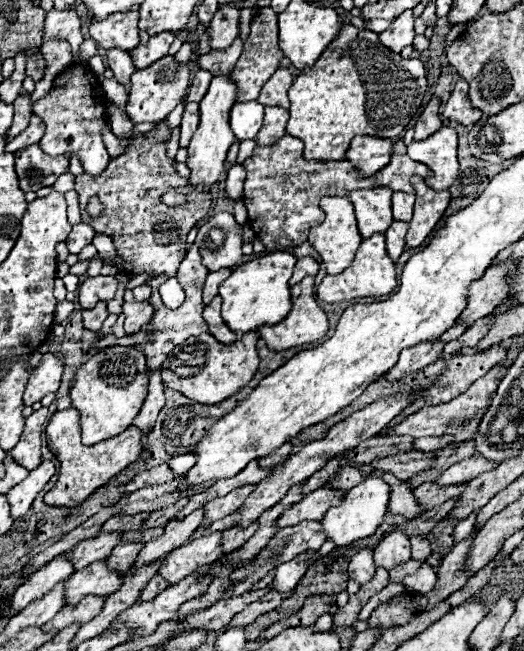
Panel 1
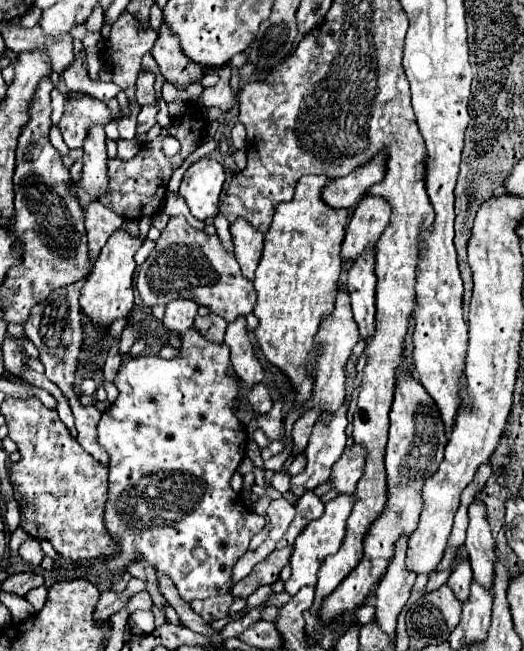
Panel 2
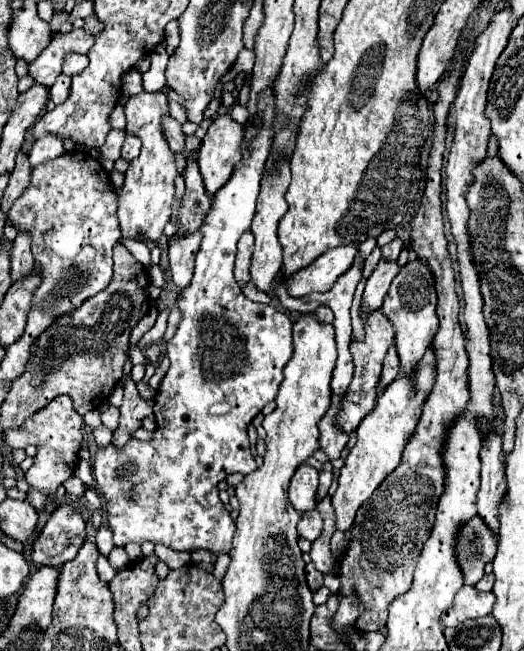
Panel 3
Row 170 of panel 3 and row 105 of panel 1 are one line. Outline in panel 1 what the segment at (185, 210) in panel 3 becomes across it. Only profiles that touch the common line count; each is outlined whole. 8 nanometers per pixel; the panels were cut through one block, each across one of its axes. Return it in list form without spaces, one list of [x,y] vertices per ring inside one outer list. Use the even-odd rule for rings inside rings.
[[[186,102],[184,114],[182,114],[182,124],[180,124],[180,148],[186,148],[192,134],[198,128],[198,120],[200,120],[200,112],[198,112],[198,102]]]

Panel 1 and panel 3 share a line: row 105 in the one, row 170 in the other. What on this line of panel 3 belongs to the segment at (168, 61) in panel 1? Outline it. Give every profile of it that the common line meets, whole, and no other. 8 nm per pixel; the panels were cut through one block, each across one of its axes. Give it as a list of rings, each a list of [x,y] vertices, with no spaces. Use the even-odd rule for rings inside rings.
[[[142,92],[128,98],[124,104],[126,114],[126,132],[142,140],[140,156],[134,158],[126,170],[126,180],[118,196],[118,220],[122,228],[122,238],[136,238],[136,234],[156,242],[162,236],[162,230],[172,214],[174,202],[174,180],[178,178],[176,154],[170,150],[164,136],[162,120],[170,116],[170,98],[166,92]]]

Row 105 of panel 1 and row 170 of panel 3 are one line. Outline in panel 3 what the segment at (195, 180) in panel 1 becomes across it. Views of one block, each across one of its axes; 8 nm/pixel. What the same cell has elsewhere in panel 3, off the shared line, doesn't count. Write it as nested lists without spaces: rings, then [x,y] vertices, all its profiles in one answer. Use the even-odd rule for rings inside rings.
[[[230,114],[214,118],[198,150],[198,166],[208,194],[218,192],[230,180],[234,166],[242,160],[242,140],[244,128]]]

